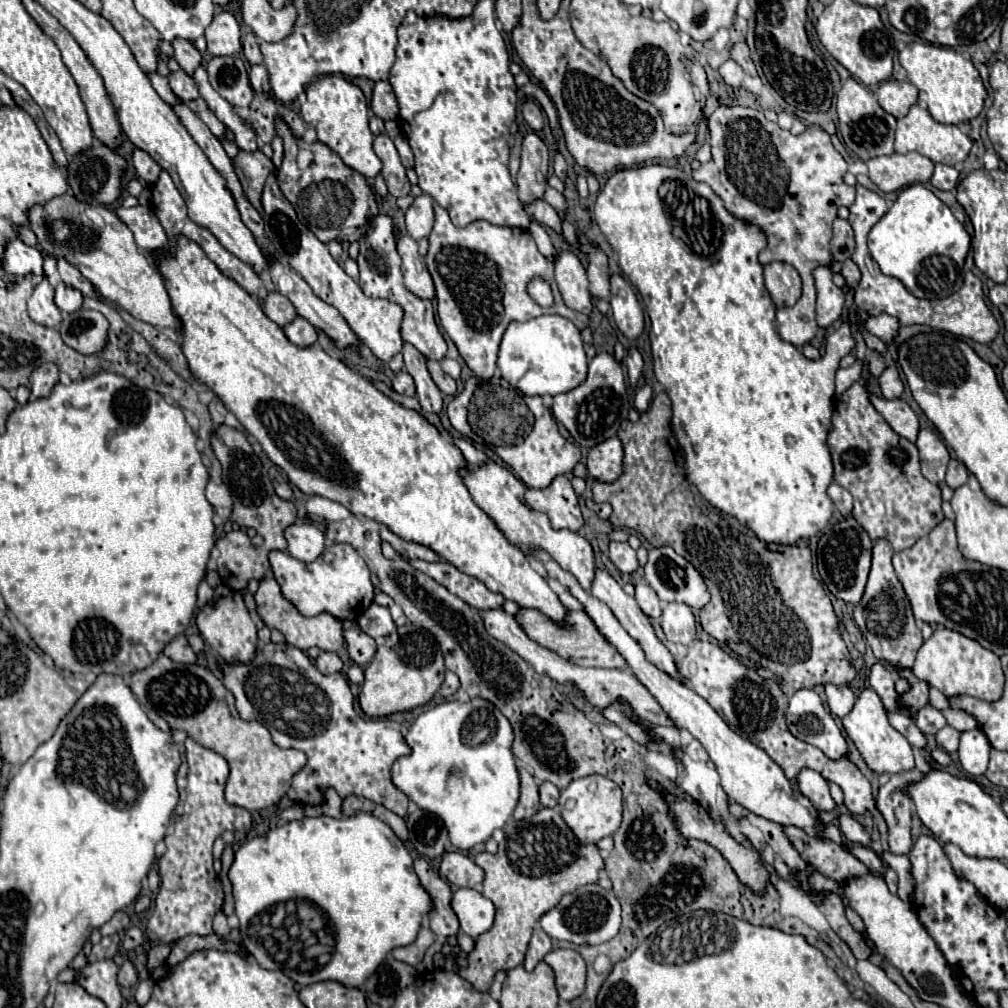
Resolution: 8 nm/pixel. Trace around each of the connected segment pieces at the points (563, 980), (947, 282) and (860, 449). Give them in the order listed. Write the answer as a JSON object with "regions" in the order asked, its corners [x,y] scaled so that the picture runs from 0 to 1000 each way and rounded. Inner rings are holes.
{"regions":[[[[550,941],[540,949],[550,961],[552,981],[560,993],[567,993],[579,983],[581,975],[581,955],[569,941]]],[[[913,182],[901,184],[861,233],[861,245],[873,269],[877,273],[885,273],[893,277],[907,295],[915,295],[915,297],[935,297],[948,291],[954,285],[954,279],[956,279],[954,265],[956,265],[956,257],[962,247],[962,241],[962,233],[958,231],[954,221],[944,213],[942,205]]],[[[853,380],[841,384],[829,398],[825,412],[825,426],[821,430],[821,443],[827,457],[827,477],[833,479],[835,483],[841,483],[841,487],[845,489],[849,501],[847,515],[859,525],[865,537],[875,533],[885,539],[887,547],[897,547],[905,543],[913,533],[921,531],[937,515],[937,509],[933,505],[935,499],[933,485],[931,481],[915,473],[909,441],[885,428],[885,424],[863,400],[863,394]]]]}

